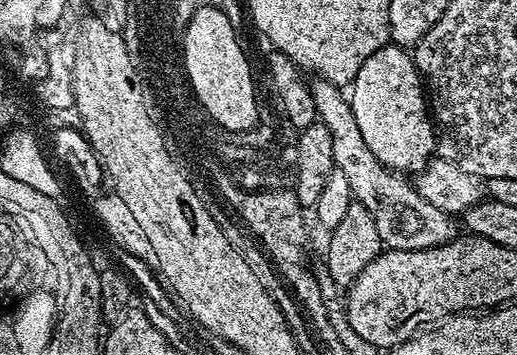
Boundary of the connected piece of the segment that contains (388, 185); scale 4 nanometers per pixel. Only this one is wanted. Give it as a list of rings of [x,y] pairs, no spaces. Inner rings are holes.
[[[317,78],[309,84],[309,90],[315,100],[317,120],[331,134],[331,154],[333,167],[347,178],[347,186],[351,186],[353,199],[367,208],[375,220],[382,245],[393,251],[395,249],[429,249],[446,244],[459,232],[459,224],[450,213],[439,210],[439,206],[431,206],[427,198],[417,192],[412,183],[404,180],[404,175],[390,170],[379,163],[375,154],[363,142],[363,134],[359,131],[359,122],[353,117],[352,103],[347,99],[338,85]]]

